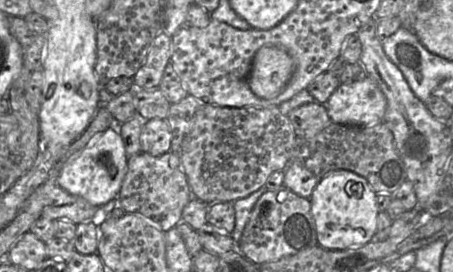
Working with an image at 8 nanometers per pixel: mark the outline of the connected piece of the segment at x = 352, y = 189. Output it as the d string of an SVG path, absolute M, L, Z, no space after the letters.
M334 170L321 178L309 198L318 245L346 250L373 241L378 225L376 193L367 180L349 170Z

